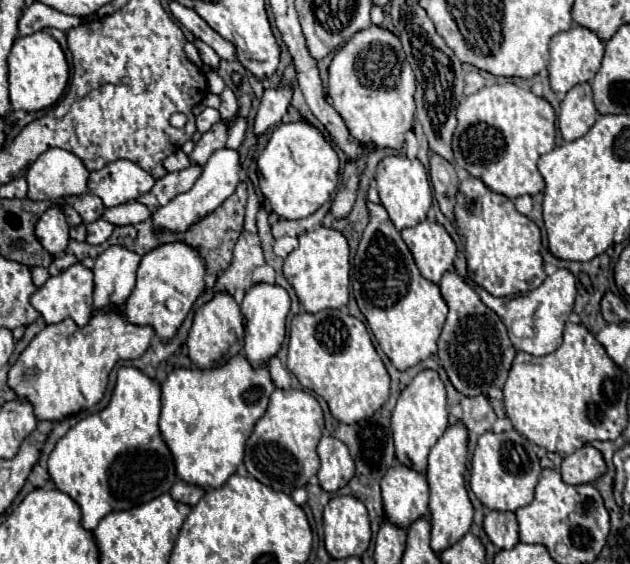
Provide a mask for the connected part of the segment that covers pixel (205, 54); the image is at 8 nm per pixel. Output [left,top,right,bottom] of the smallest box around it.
[193,39,219,69]

